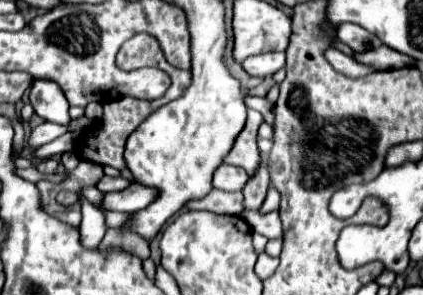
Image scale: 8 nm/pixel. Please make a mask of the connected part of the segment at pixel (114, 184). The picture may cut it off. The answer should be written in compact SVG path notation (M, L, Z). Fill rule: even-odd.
M107 175L97 183L97 187L99 187L101 191L105 191L105 193L111 193L111 191L123 191L123 189L129 187L129 185L131 185L129 179L123 179L123 177L107 177Z

